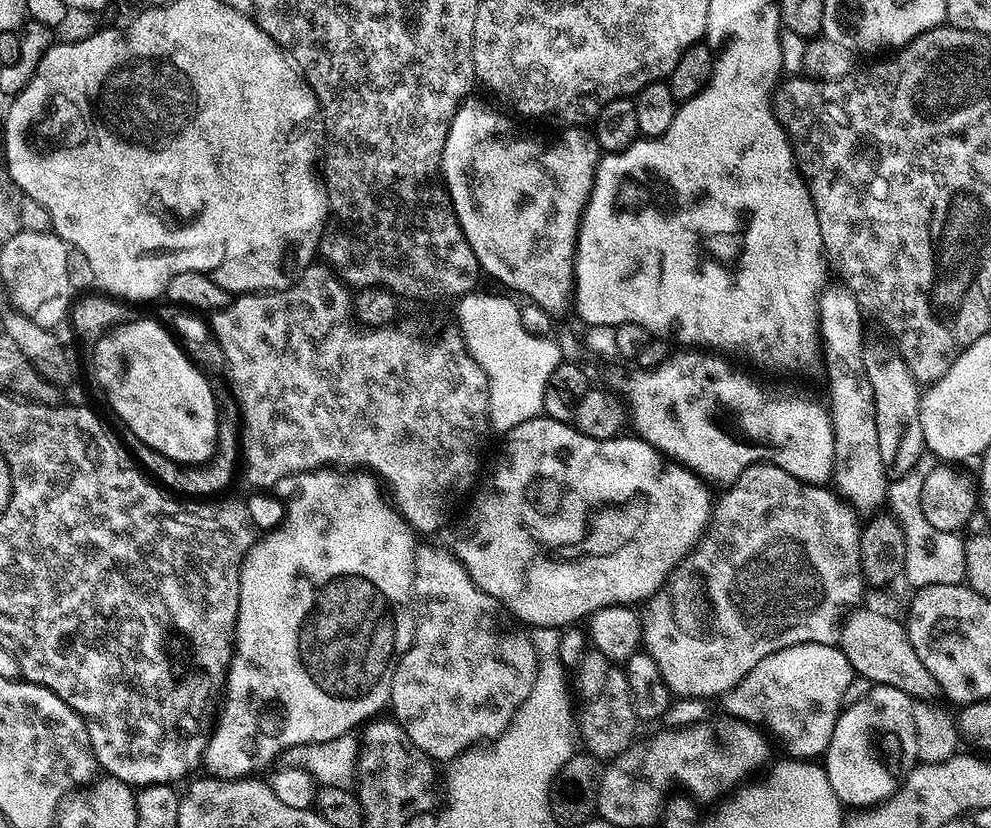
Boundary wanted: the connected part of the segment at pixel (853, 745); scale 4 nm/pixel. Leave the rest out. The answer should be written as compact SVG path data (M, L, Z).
M877 684L872 687L870 694L866 694L866 698L862 698L862 702L854 702L854 706L841 711L828 743L828 751L822 757L822 767L826 770L830 786L834 786L834 794L838 794L841 805L852 810L863 810L890 799L900 789L901 780L917 763L912 702L913 697L902 690Z

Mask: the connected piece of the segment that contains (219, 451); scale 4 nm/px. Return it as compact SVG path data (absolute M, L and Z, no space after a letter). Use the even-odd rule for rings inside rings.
M227 386L213 387L212 393L216 399L217 409L223 410L219 413L218 434L216 435L216 452L205 462L205 464L180 464L176 460L166 458L166 454L158 454L146 442L142 442L130 431L123 433L122 439L129 452L132 453L137 465L155 483L163 486L169 493L179 494L184 498L216 498L220 492L232 480L232 475L237 475L240 454L240 410L236 407L236 400L232 397L232 390Z

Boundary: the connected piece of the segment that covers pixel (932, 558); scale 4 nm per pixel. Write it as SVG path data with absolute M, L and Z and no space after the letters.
M913 470L906 475L893 479L888 485L887 509L891 516L901 527L904 534L906 552L903 577L912 584L911 587L924 587L926 585L954 585L964 580L965 576L965 546L963 537L959 533L937 530L927 521L921 509L920 493L924 474Z

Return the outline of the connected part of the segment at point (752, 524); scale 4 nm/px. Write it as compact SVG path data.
M764 463L751 464L749 468L742 470L735 484L721 491L724 493L721 494L720 500L718 496L715 501L708 527L705 528L704 535L696 543L696 547L685 556L677 568L672 570L664 585L643 605L640 622L642 648L648 653L654 666L658 666L658 674L662 674L673 697L693 696L696 700L704 700L707 696L720 698L725 692L738 686L738 682L742 682L742 678L746 678L746 674L750 674L750 670L754 670L754 666L758 666L762 658L778 650L786 650L799 644L836 644L840 638L840 626L845 615L863 601L860 599L866 592L866 585L859 564L859 540L862 528L859 523L856 525L857 513L844 503L831 487L807 484L794 478L794 474L786 474L786 470L782 470L779 463Z

